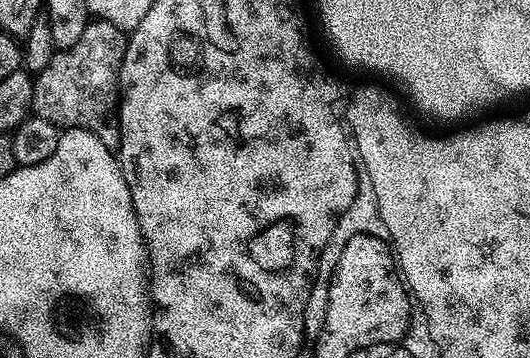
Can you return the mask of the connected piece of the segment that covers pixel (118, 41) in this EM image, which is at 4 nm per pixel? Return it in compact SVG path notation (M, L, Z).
M91 20L80 35L80 40L72 44L69 50L58 50L48 60L48 68L44 68L34 78L34 108L32 114L48 120L62 130L87 130L97 136L110 150L117 151L120 132L118 131L117 105L120 101L118 73L124 60L127 35L116 24Z

